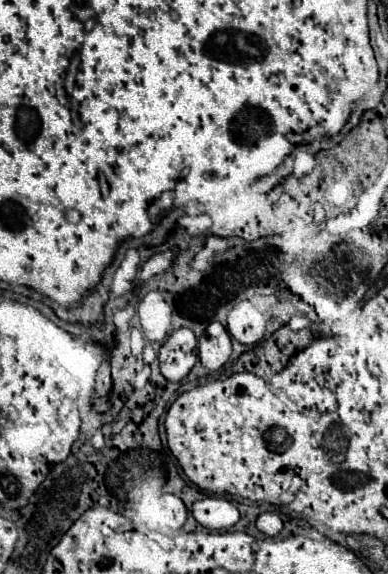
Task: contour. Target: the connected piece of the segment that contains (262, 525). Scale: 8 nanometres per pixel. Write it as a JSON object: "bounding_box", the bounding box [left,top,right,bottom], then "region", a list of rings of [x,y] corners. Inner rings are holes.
{"bounding_box":[257,513,283,537],"region":[[[261,513],[257,517],[257,529],[269,537],[277,535],[283,529],[283,521],[279,519],[279,515],[275,513]]]}

